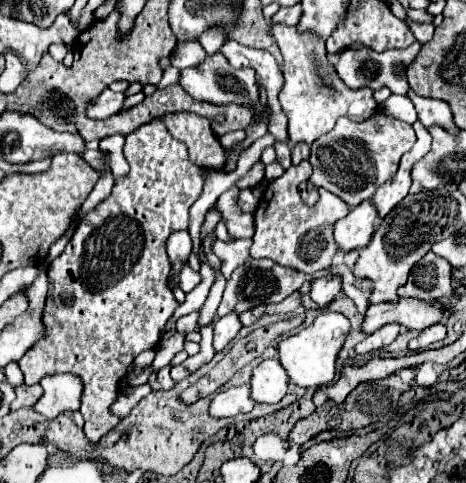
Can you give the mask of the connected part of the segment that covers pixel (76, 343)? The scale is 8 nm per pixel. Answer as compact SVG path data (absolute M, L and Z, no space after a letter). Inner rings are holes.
M160 120L142 124L142 128L126 134L124 156L130 164L128 176L114 182L110 198L106 198L82 220L66 250L48 266L48 298L44 308L46 338L36 342L18 360L26 384L36 384L44 378L44 374L58 372L70 372L82 378L84 392L80 412L86 420L84 432L94 444L120 422L120 418L112 416L108 410L116 400L120 378L140 352L156 348L166 322L180 306L167 284L171 266L166 242L172 232L188 230L188 210L202 194L204 182L212 172L212 168L198 168L198 164L192 164L186 144L174 140Z

